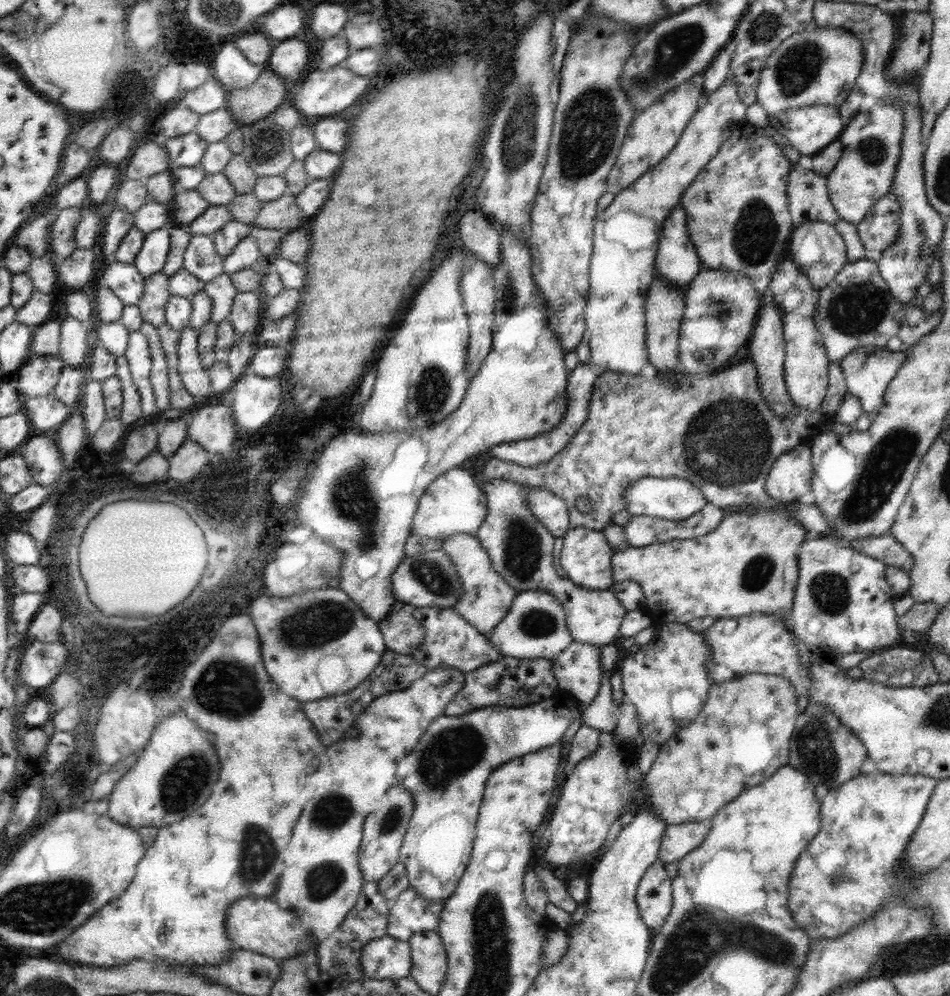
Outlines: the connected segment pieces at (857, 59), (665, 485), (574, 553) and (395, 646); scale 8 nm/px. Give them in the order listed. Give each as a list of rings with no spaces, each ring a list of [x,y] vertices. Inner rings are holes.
[[[811,25],[803,32],[791,34],[767,58],[756,101],[769,116],[799,107],[840,106],[856,86],[864,59],[860,39],[849,30]]]
[[[644,478],[632,482],[626,489],[626,510],[634,516],[646,515],[666,520],[687,519],[691,514],[706,506],[706,497],[697,487],[683,478]]]
[[[583,526],[570,527],[563,536],[563,544],[560,566],[566,572],[570,582],[586,590],[611,589],[614,582],[612,556],[614,556],[615,550],[610,548],[603,531],[590,530]]]
[[[396,600],[388,617],[377,624],[388,650],[412,656],[414,650],[422,644],[424,630],[414,620],[416,609],[414,605]]]

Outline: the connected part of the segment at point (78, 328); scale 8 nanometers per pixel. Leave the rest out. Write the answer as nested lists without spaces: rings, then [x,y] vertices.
[[[67,317],[61,322],[59,356],[64,365],[78,367],[88,354],[89,325],[74,317]]]

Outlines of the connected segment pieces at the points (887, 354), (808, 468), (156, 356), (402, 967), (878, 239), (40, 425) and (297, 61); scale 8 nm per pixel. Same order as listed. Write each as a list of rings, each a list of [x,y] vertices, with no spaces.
[[[859,347],[849,352],[840,363],[849,395],[858,397],[864,414],[874,417],[883,401],[889,382],[896,376],[905,359],[904,351]]]
[[[796,445],[781,454],[770,467],[765,491],[776,501],[793,502],[811,491],[813,466],[810,445]]]
[[[143,322],[139,331],[147,338],[149,344],[151,352],[149,380],[152,383],[157,410],[163,412],[171,408],[167,358],[164,349],[161,347],[161,340],[156,327]]]
[[[384,935],[367,942],[361,950],[361,967],[366,979],[382,980],[404,978],[409,976],[412,968],[411,948],[407,940]]]
[[[886,193],[868,210],[857,224],[860,240],[865,250],[886,250],[897,237],[900,230],[898,200],[892,193]]]
[[[54,395],[24,398],[22,411],[38,430],[58,428],[68,417],[69,408]]]
[[[284,40],[271,52],[270,70],[280,76],[302,74],[308,66],[308,48],[300,40]]]

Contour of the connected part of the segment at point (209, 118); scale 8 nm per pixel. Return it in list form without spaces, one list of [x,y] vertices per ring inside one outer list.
[[[225,107],[223,109],[208,112],[208,114],[200,115],[198,124],[193,130],[198,133],[206,142],[217,143],[224,141],[225,138],[234,129],[239,128],[239,123]]]

